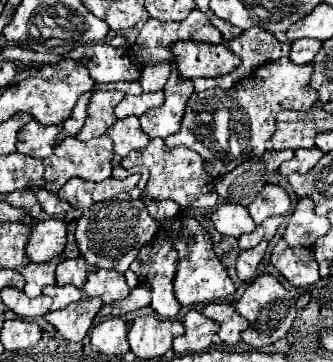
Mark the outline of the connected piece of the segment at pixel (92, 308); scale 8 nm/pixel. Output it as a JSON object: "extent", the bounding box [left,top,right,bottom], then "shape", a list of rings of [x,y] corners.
{"extent":[45,298,103,342],"shape":[[[85,298],[79,302],[73,302],[71,306],[59,310],[59,312],[47,312],[45,320],[67,340],[71,342],[81,342],[91,324],[95,314],[99,312],[99,308],[103,306],[103,302],[99,302],[97,298]]]}

